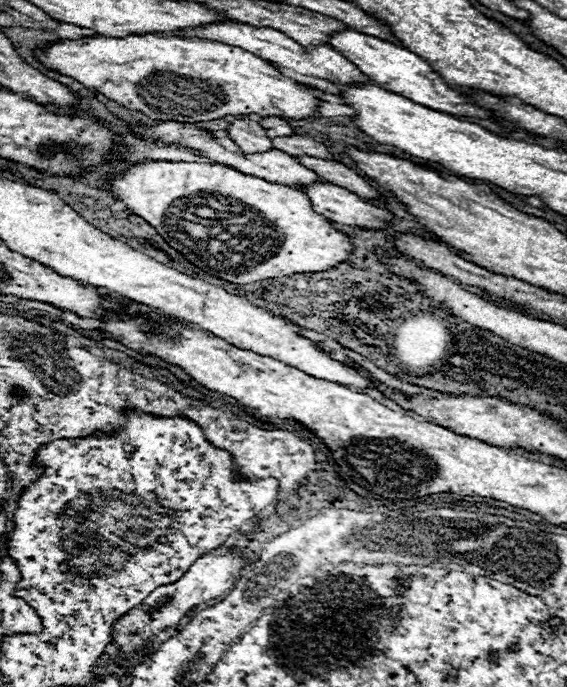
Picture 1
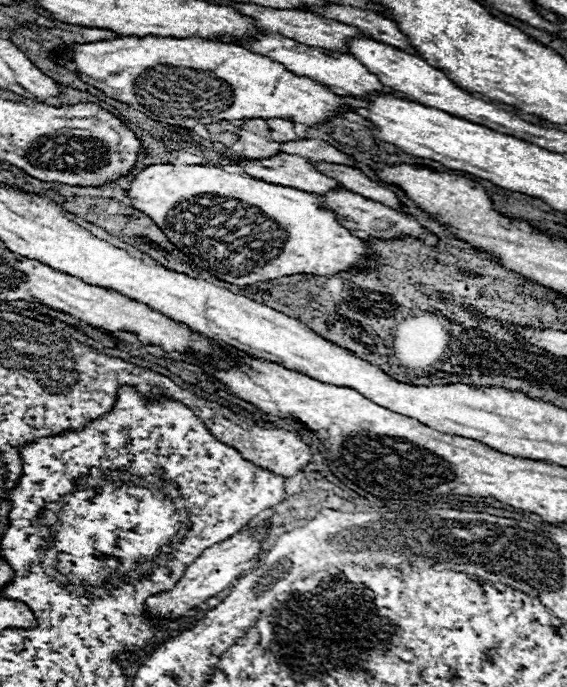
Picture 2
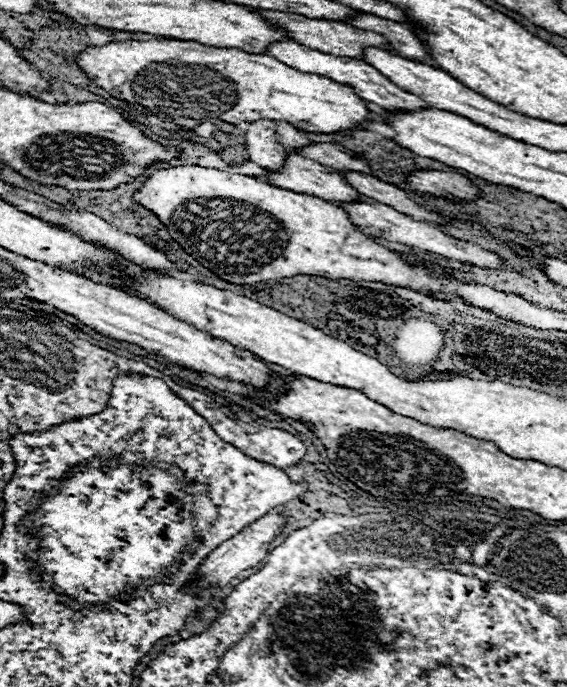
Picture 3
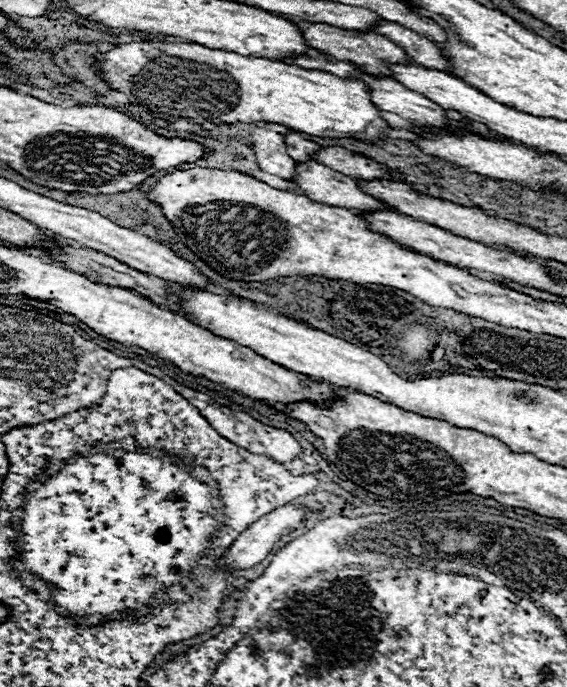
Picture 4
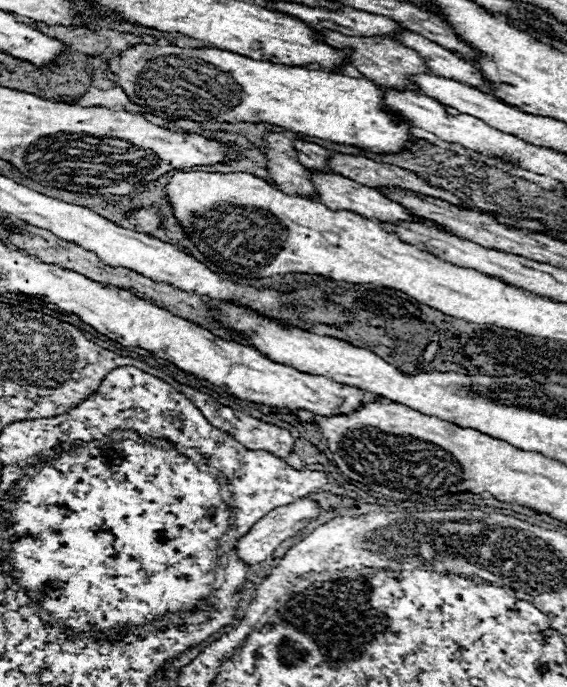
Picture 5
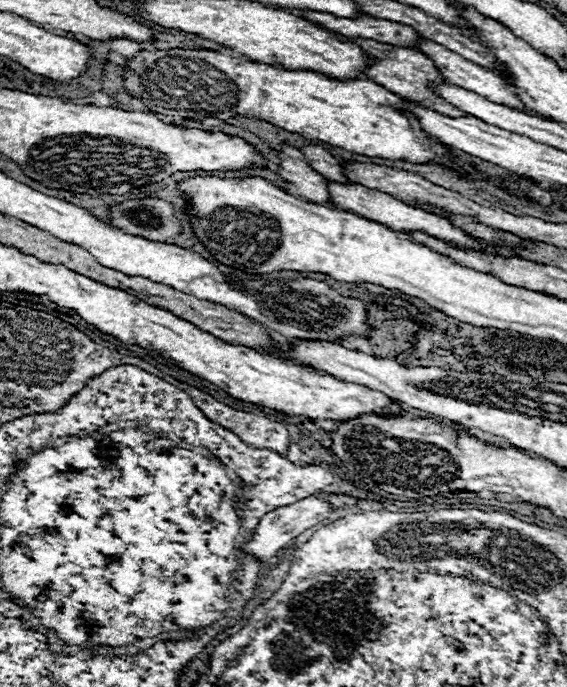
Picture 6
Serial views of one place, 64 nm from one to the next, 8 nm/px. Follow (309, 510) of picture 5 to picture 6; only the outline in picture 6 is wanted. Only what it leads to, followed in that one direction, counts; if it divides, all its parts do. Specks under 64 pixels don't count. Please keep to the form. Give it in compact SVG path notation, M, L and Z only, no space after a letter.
M308 496L304 500L298 500L290 506L282 506L282 508L276 508L274 512L268 512L256 526L254 530L254 536L250 542L242 544L242 552L246 552L248 556L256 556L260 562L272 558L280 548L284 548L292 538L296 538L298 534L302 534L306 528L322 522L326 516L330 514L330 506L320 500L318 496Z

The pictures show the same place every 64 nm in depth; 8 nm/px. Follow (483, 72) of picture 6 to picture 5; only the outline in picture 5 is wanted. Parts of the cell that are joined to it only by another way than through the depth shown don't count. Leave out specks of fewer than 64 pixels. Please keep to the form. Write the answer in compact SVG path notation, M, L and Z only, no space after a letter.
M402 28L402 32L398 32L398 36L394 36L394 40L406 48L418 52L418 56L430 68L430 72L458 80L458 82L464 82L468 86L482 90L484 94L490 94L490 86L474 70L474 66L470 62L464 62L462 58L458 58L454 52L442 48L440 44L434 44L434 42L426 40L424 36L418 36L416 32L410 32L404 28Z

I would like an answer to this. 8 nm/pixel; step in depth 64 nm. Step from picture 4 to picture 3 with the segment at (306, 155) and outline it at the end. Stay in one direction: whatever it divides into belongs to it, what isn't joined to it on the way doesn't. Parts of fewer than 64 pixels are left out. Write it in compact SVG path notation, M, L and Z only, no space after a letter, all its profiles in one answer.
M276 122L276 132L278 132L278 140L282 146L286 148L298 148L298 146L306 146L310 144L310 140L300 134L292 124L288 122Z

